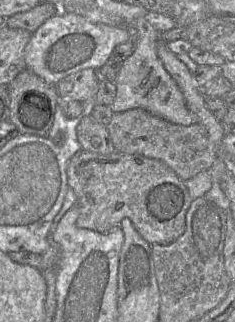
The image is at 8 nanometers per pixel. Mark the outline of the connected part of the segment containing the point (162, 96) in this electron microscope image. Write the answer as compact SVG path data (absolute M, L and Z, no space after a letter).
M144 17L137 18L129 29L135 42L133 53L125 59L115 79L116 97L111 104L114 113L131 109L143 109L166 121L183 126L198 123L197 116L187 107L184 96L175 80L170 76L157 55L161 33Z

